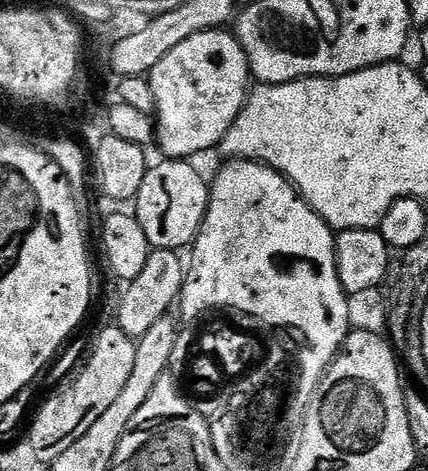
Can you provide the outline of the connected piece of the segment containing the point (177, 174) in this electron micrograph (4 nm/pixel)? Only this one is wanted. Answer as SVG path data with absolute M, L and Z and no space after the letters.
M163 159L160 165L152 164L145 175L145 183L141 183L141 191L133 202L133 216L141 223L141 231L145 231L145 239L149 239L152 249L174 249L194 246L195 237L207 214L207 204L211 201L208 178L203 178L187 159Z

